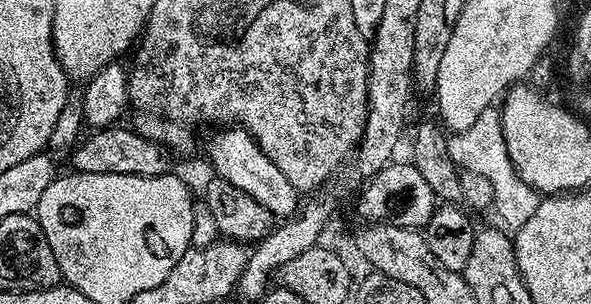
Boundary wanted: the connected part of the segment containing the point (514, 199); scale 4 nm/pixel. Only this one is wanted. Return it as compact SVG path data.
M493 105L488 106L482 114L478 116L478 120L466 130L459 131L448 138L448 154L454 160L457 169L470 172L480 173L486 180L490 181L490 186L494 191L494 200L492 201L492 210L505 223L502 223L507 229L520 229L522 224L526 224L534 212L537 211L540 203L541 195L539 191L533 189L532 186L526 184L522 180L510 160L509 153L506 149L505 134L501 128L500 110Z

